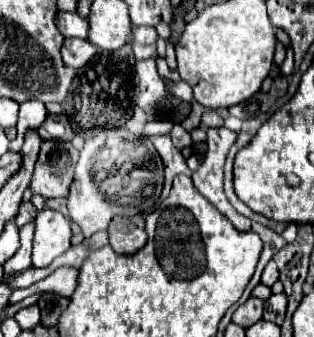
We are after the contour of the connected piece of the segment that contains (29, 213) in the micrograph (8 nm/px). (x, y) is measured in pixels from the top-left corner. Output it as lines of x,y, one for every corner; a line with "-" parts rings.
28,201
26,203
22,203
20,205
20,211
18,211
18,215
16,215
16,225
20,227
20,225
24,225
24,221
30,221
30,219
34,219
34,215
36,215
36,209
32,209
32,205
28,205

